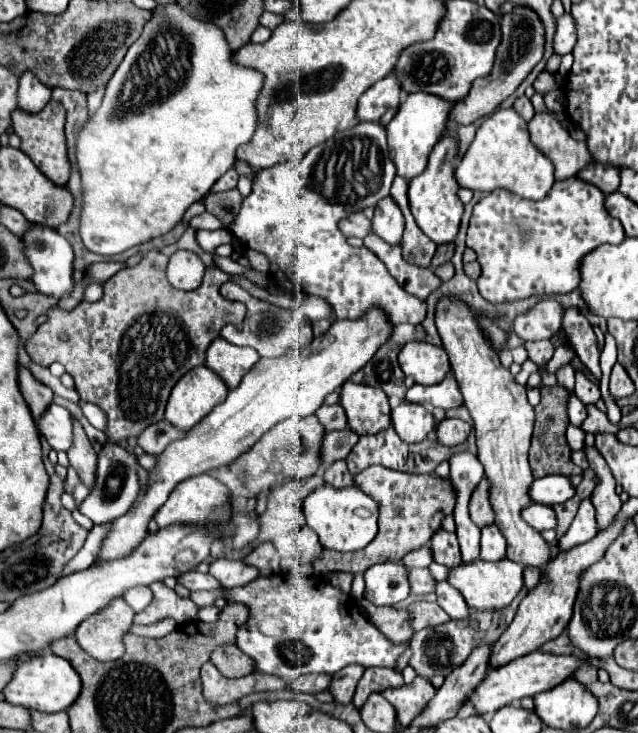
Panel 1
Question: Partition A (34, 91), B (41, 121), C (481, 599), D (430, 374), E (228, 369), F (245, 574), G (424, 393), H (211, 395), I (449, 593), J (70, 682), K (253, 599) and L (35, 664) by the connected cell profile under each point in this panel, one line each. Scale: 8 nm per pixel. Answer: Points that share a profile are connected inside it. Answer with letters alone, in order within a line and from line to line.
A
B
C
D
E
F
G
H
I
J L
K

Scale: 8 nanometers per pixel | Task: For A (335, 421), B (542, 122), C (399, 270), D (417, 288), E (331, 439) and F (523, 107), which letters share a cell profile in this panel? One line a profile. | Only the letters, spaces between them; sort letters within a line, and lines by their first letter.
A
B
C D
E
F

